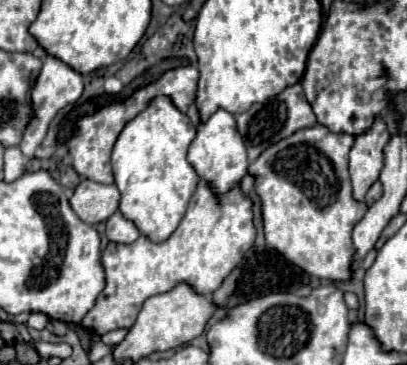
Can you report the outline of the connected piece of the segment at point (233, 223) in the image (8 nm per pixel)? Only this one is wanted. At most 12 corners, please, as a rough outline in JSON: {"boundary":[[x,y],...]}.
{"boundary":[[199,180],[165,242],[107,244],[81,324],[131,328],[147,298],[213,294],[253,242],[253,202]]}

